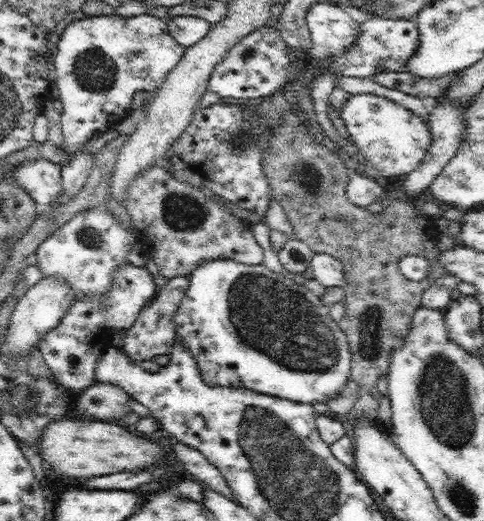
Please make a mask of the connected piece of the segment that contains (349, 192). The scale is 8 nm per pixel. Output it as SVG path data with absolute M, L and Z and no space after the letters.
M356 171L350 174L350 180L346 184L346 197L348 201L358 206L366 207L378 198L385 196L387 182L379 179L368 178L361 172Z

